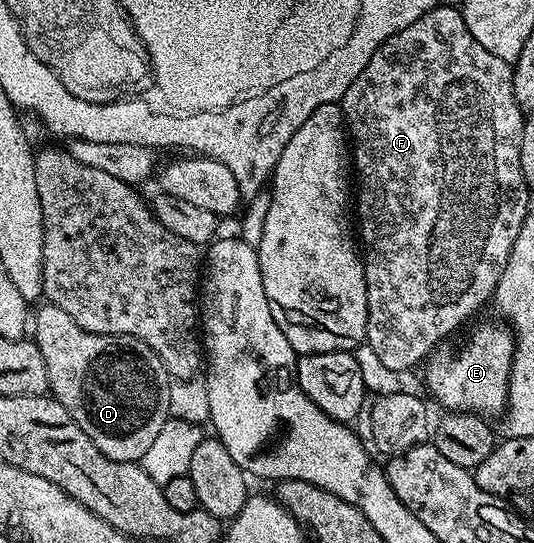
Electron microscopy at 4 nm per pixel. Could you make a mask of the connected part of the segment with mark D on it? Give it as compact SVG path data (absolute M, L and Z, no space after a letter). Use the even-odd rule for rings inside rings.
M52 305L36 308L35 311L35 342L43 357L43 365L47 367L49 391L52 398L57 399L67 413L95 441L95 449L111 461L137 463L151 449L155 437L159 437L159 429L170 419L168 411L168 395L171 376L165 371L165 366L159 357L142 339L130 335L100 335L85 331L63 309Z

